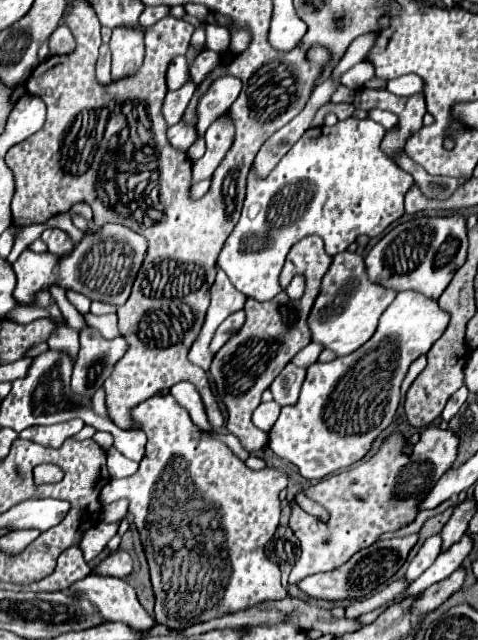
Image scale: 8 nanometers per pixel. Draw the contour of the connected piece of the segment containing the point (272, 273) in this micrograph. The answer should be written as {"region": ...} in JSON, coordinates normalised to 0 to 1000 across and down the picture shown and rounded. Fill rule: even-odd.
{"region":[[[732,183],[697,198],[655,198],[642,202],[634,214],[600,236],[559,280],[538,283],[529,270],[521,273],[504,342],[475,370],[454,405],[454,414],[475,427],[496,455],[538,470],[563,470],[588,455],[584,427],[605,389],[634,370],[667,367],[680,380],[684,398],[697,402],[722,392],[751,367],[789,370],[843,338],[845,309],[868,289],[868,280],[797,239],[795,225],[805,208],[801,197],[772,184],[751,188]]]}

